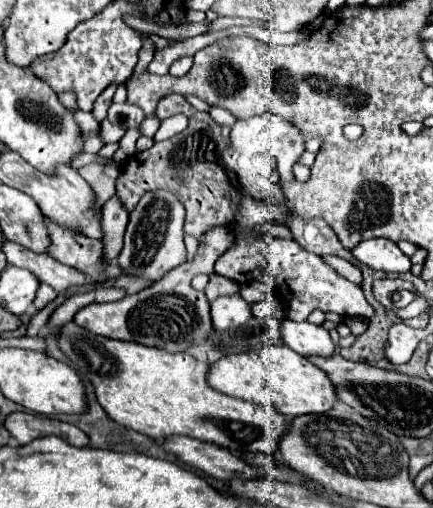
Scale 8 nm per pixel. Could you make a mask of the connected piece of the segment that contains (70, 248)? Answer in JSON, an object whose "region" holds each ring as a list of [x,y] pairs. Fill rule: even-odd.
{"region":[[[44,217],[48,225],[50,241],[48,253],[64,265],[76,267],[78,271],[90,275],[90,281],[104,281],[108,277],[118,277],[120,267],[116,263],[102,267],[102,243],[82,235],[80,231],[70,231],[56,225],[50,217]]]}

